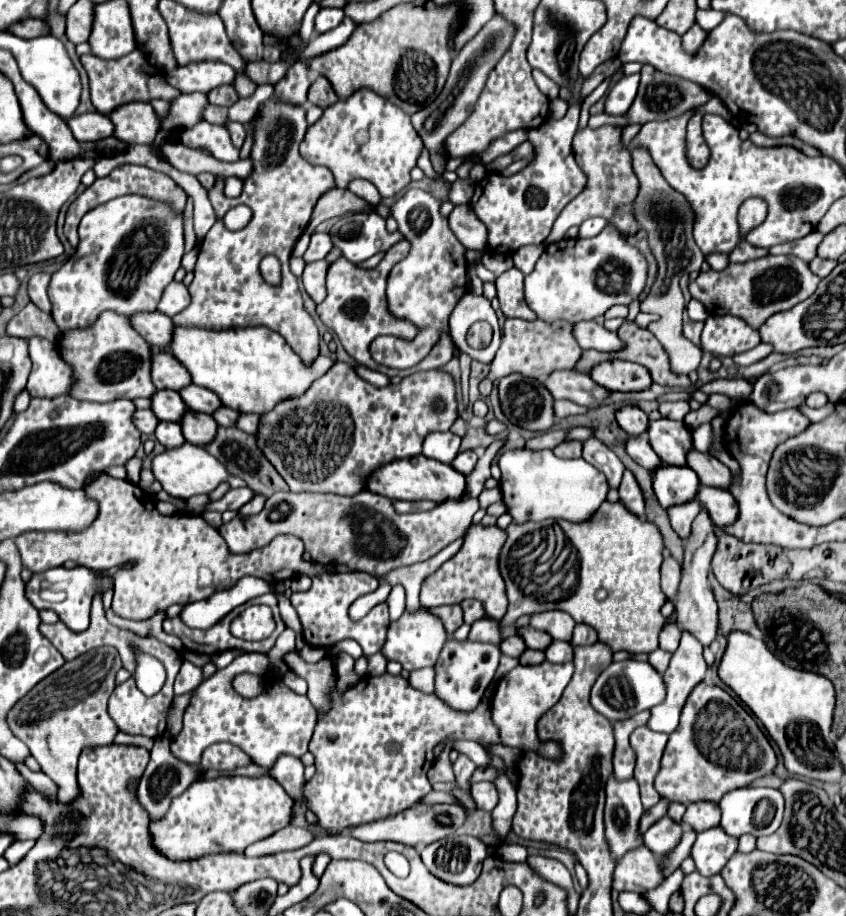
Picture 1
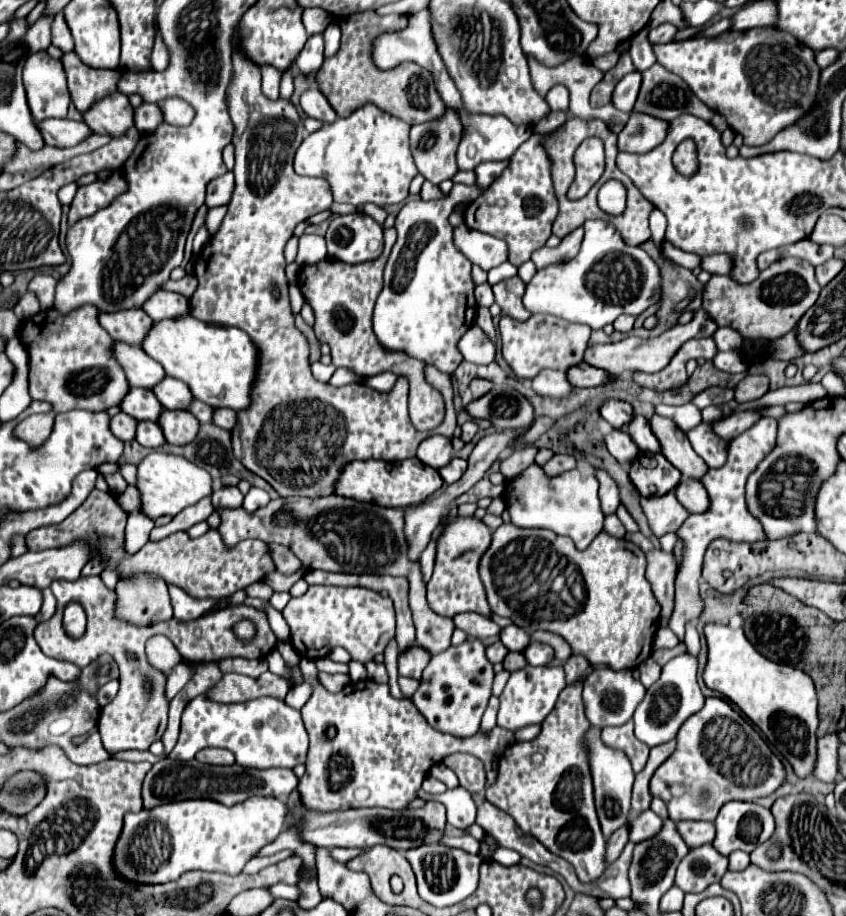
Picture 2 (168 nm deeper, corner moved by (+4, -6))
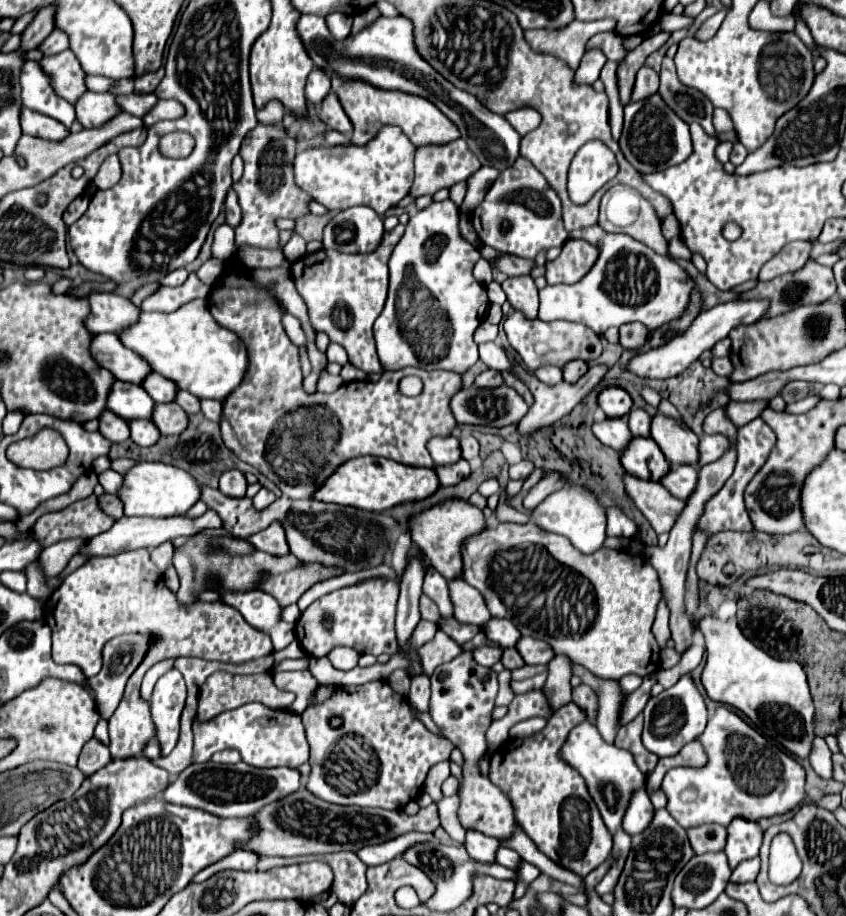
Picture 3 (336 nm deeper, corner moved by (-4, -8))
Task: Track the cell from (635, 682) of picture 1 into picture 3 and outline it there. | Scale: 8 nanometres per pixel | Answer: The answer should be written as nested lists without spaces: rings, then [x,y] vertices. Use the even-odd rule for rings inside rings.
[[[574,664],[574,674],[580,676],[584,684],[588,684],[596,696],[598,696],[598,714],[596,714],[596,728],[602,734],[606,742],[614,742],[616,732],[620,728],[620,714],[622,706],[626,700],[626,694],[620,688],[618,680],[608,680],[608,678],[598,678],[592,672],[588,672],[584,666]]]

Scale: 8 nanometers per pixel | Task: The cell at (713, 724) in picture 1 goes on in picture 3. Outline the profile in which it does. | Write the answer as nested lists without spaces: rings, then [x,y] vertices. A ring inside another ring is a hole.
[[[720,706],[714,712],[714,716],[708,720],[706,730],[696,740],[702,744],[708,756],[708,762],[702,768],[678,766],[678,768],[668,770],[660,786],[668,798],[666,810],[674,816],[674,820],[682,828],[694,828],[700,824],[728,826],[730,820],[736,816],[744,816],[748,820],[760,820],[764,816],[784,814],[806,798],[804,768],[794,758],[790,758],[786,752],[770,744],[762,734],[758,734],[752,726],[748,726],[738,714],[734,714],[726,706]]]

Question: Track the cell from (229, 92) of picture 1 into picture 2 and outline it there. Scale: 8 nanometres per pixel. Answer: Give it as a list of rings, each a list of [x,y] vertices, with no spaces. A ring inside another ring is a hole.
[[[234,36],[234,78],[228,88],[228,110],[232,122],[236,126],[236,136],[232,144],[236,148],[236,188],[232,202],[228,204],[228,212],[220,230],[210,238],[206,248],[200,252],[200,264],[204,268],[194,268],[198,278],[198,288],[190,298],[190,314],[200,318],[208,324],[220,326],[236,326],[244,330],[258,348],[258,358],[262,364],[256,368],[256,382],[252,386],[252,406],[248,410],[236,412],[238,418],[236,426],[231,431],[231,441],[234,456],[250,472],[264,478],[282,498],[290,496],[306,496],[306,498],[320,498],[330,496],[334,492],[334,484],[342,472],[342,468],[352,460],[384,460],[396,462],[416,456],[416,448],[422,440],[432,434],[452,436],[456,428],[456,410],[452,404],[452,378],[446,372],[436,370],[434,366],[424,368],[424,378],[434,386],[446,402],[446,418],[444,422],[430,430],[418,432],[414,430],[408,418],[408,378],[398,376],[394,388],[390,392],[376,392],[368,388],[364,382],[346,384],[344,388],[334,388],[330,384],[318,382],[310,372],[308,362],[308,342],[304,334],[294,326],[294,316],[288,302],[288,282],[286,282],[286,260],[284,260],[284,244],[292,236],[296,224],[304,222],[316,212],[328,210],[332,204],[332,192],[324,178],[308,178],[298,176],[292,168],[294,152],[298,150],[300,142],[304,140],[304,124],[292,104],[276,104],[268,100],[260,92],[260,68],[244,58],[236,48]],[[272,290],[278,290],[278,296]],[[320,400],[324,406],[330,408],[278,408],[290,406],[300,402]]]

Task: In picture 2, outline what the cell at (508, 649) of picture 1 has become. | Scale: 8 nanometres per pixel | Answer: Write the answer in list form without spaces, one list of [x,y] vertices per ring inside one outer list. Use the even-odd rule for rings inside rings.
[[[494,642],[494,644],[490,644],[490,646],[486,648],[486,658],[490,658],[492,664],[502,662],[502,660],[504,660],[504,654],[508,654],[508,650],[506,650],[500,642]]]

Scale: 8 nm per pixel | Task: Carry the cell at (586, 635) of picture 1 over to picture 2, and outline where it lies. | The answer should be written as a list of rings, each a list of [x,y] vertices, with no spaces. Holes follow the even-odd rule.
[[[570,656],[564,670],[566,670],[566,684],[576,684],[582,676],[590,672],[590,664],[584,656]]]

